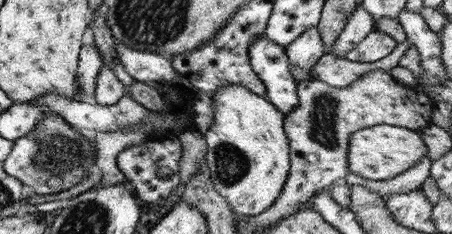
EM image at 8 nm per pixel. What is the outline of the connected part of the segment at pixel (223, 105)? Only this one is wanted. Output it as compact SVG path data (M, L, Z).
M224 84L213 91L211 98L213 99L213 115L210 127L207 127L207 130L203 133L207 148L205 163L206 170L208 170L208 177L210 177L210 183L212 183L214 191L218 192L227 201L229 205L228 209L230 209L230 213L232 213L234 218L254 217L262 213L262 211L265 211L265 209L270 207L273 201L278 198L286 182L286 177L288 176L288 138L283 130L283 113L278 111L278 108L274 107L264 96L256 95L242 84Z

